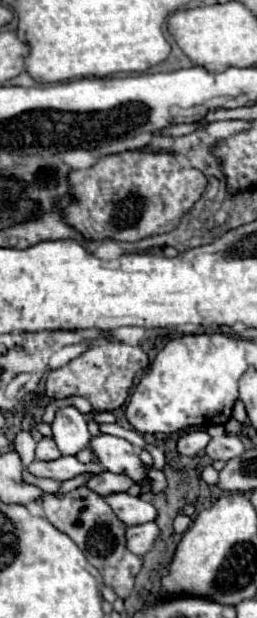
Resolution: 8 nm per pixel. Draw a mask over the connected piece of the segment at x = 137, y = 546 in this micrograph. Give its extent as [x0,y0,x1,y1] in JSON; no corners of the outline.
[126,522,160,556]

